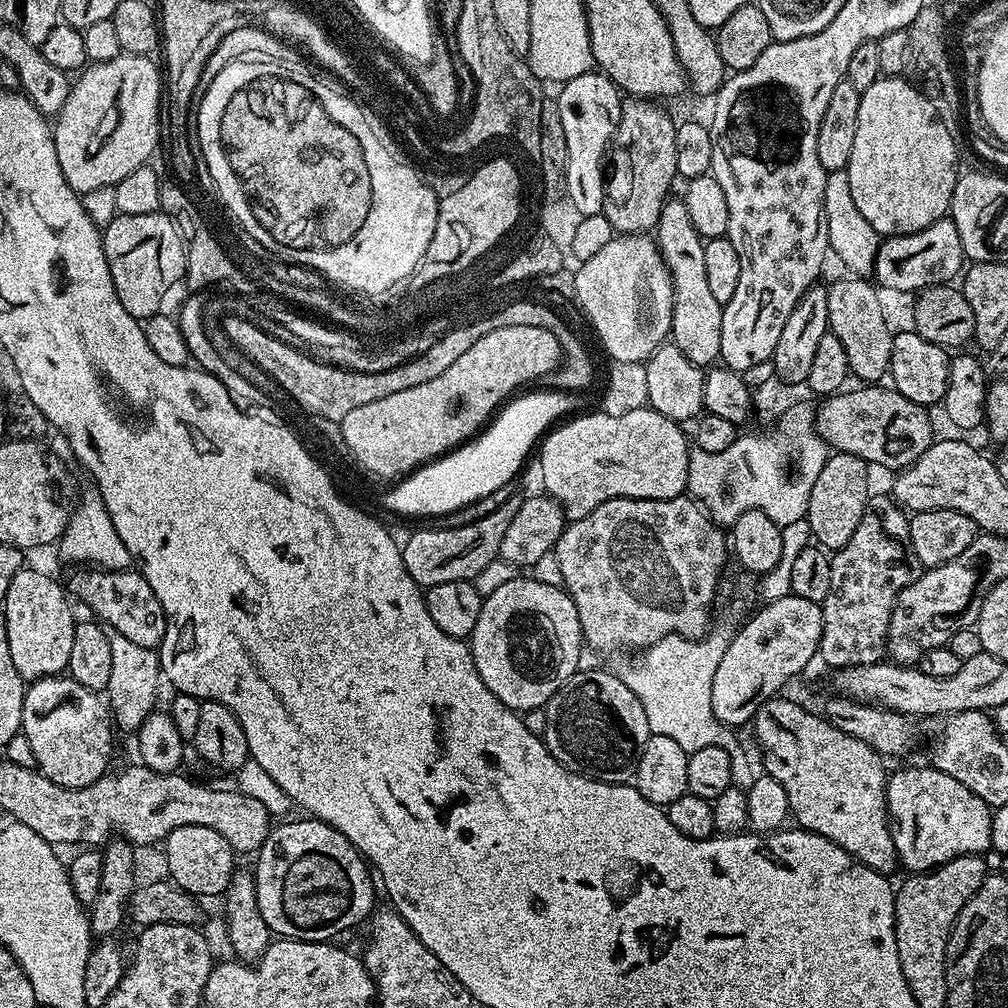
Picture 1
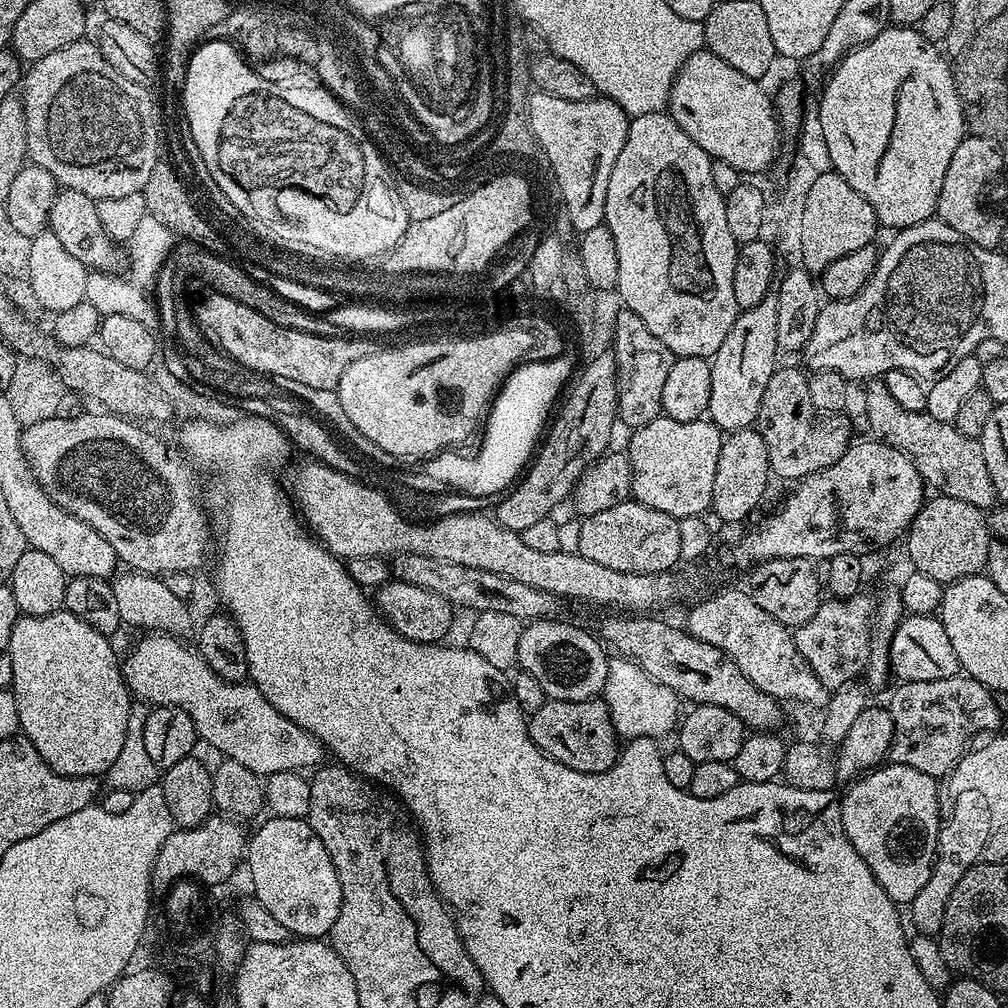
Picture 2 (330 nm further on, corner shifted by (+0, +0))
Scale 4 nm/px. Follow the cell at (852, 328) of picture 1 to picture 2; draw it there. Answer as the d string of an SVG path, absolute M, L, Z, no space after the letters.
M877 378L867 385L864 392L864 412L868 415L868 428L875 439L884 444L894 446L894 450L902 450L914 462L918 474L925 485L933 493L950 498L958 498L958 502L970 502L970 506L981 510L988 510L997 503L998 497L994 490L994 482L990 482L990 474L986 470L986 458L982 454L982 446L975 436L967 436L956 429L955 423L938 422L928 411L915 412L905 410L894 402L890 390L886 390L883 379Z

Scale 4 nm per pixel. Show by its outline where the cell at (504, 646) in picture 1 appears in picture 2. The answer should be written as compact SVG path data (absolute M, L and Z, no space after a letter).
M560 618L531 621L518 638L519 671L540 683L550 700L597 699L606 686L610 656L605 645L593 633L592 636L584 628L563 624Z

